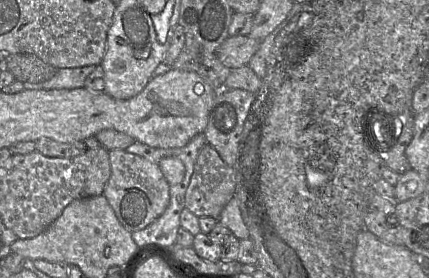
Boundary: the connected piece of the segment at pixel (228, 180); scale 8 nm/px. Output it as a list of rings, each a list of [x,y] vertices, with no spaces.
[[[209,144],[200,150],[190,183],[185,193],[185,208],[197,217],[218,218],[225,205],[235,194],[235,169],[221,159],[219,153]]]

